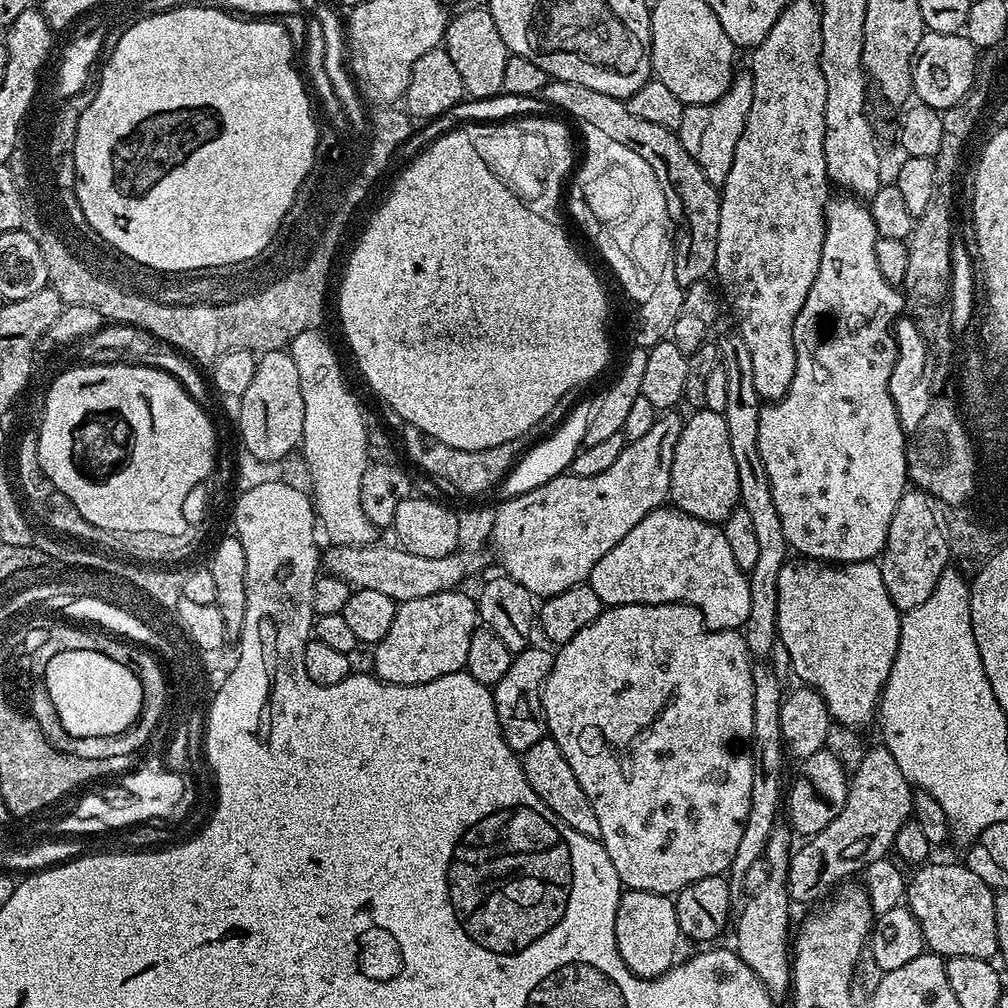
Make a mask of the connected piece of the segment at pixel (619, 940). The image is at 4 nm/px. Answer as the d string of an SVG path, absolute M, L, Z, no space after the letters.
M631 890L621 893L614 904L614 934L618 954L635 976L641 976L643 980L653 980L671 970L678 960L676 947L682 943L682 937L676 917L676 905L672 896Z

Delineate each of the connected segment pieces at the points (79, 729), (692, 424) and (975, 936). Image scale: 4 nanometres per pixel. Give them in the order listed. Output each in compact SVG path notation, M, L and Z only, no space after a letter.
M82 649L66 650L46 660L42 668L42 688L48 691L48 700L61 726L81 741L92 735L118 735L126 731L128 719L136 715L139 689L128 672L106 662L104 656L91 656Z
M708 408L693 411L684 422L684 429L674 446L674 462L670 470L671 503L686 514L698 518L702 522L723 525L724 519L740 504L738 490L738 466L734 462L734 450L730 450L730 430L723 412L715 412Z
M925 863L907 881L906 907L922 926L924 943L937 956L969 956L992 960L997 955L994 926L994 888L964 864Z

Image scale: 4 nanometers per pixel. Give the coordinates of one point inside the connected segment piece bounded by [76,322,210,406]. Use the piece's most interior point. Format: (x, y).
(114, 343)

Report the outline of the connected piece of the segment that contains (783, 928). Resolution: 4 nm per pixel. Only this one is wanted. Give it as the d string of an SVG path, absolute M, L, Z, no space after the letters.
M776 826L773 829L770 838L766 842L766 850L764 851L763 858L768 863L768 881L766 882L766 886L762 886L762 890L758 890L758 894L748 896L745 899L746 902L744 909L740 912L740 917L738 917L738 912L734 920L734 928L736 924L736 944L734 943L736 955L742 958L742 962L746 962L746 966L750 966L750 970L754 970L754 974L764 983L766 990L774 998L781 998L780 996L787 997L792 987L792 956L790 955L788 919L792 916L793 905L790 903L787 882L788 862L794 844L788 841L788 836L790 837L790 832L787 827Z

